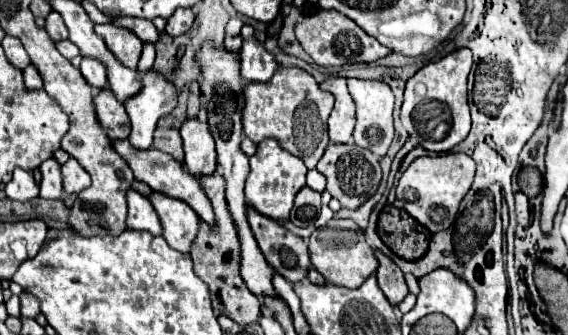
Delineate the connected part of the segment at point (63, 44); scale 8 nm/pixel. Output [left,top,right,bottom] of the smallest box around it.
[57,40,81,60]

